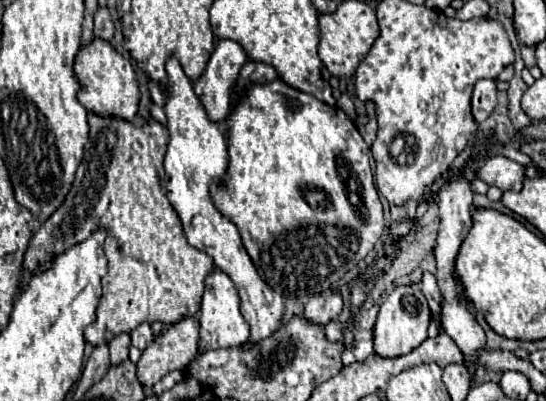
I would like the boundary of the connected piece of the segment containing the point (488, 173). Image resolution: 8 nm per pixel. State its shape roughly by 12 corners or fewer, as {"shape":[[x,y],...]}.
{"shape":[[504,155],[488,157],[476,173],[502,191],[518,191],[524,167]]}

